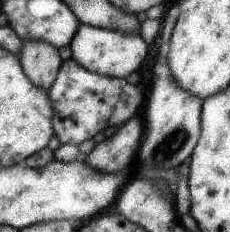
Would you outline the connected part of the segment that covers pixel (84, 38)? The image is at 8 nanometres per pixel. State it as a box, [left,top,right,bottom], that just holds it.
[68,24,147,78]

